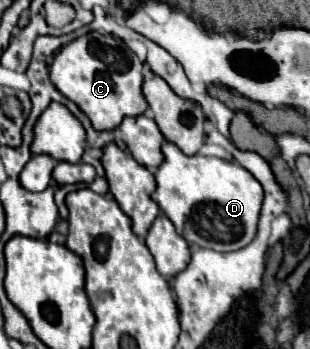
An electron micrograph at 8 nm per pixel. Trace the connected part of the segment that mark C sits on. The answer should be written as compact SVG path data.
M87 34L55 54L49 74L55 88L89 116L95 130L115 130L123 118L141 116L147 110L147 100L141 94L141 66L143 64L131 50L101 44Z

